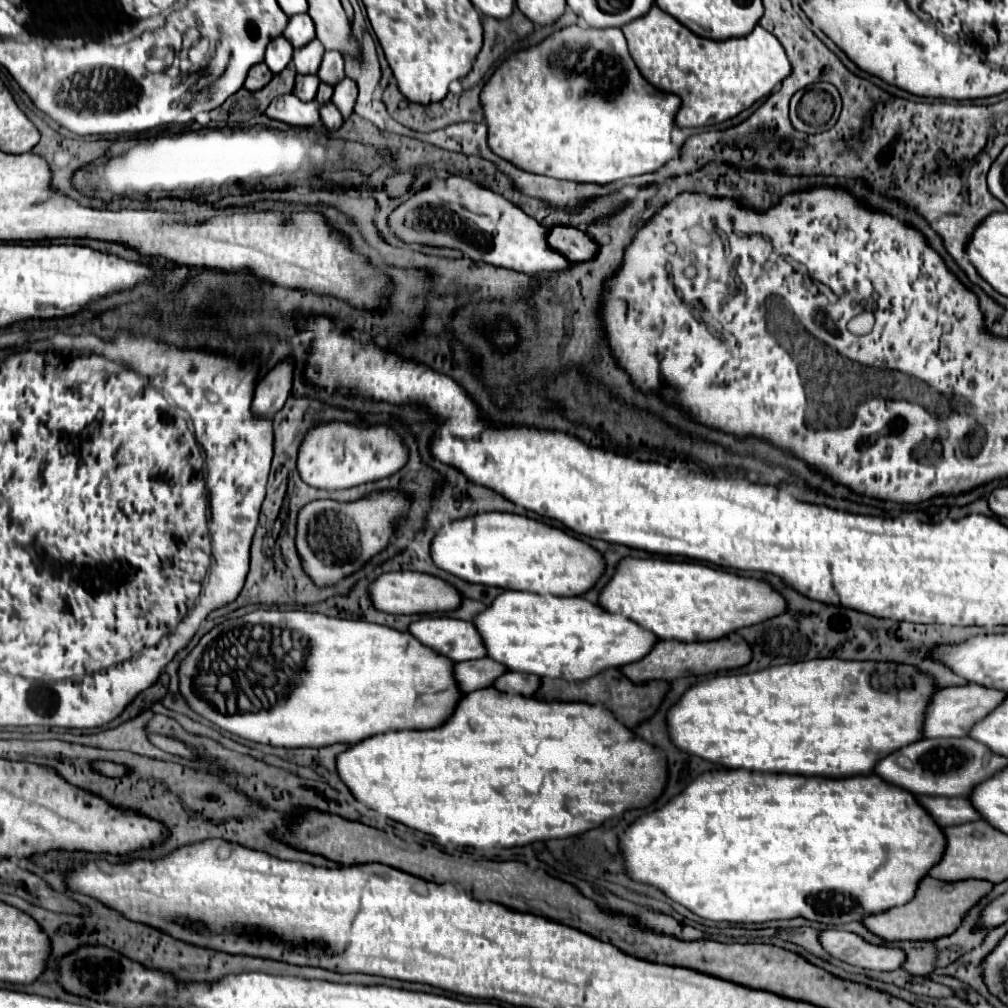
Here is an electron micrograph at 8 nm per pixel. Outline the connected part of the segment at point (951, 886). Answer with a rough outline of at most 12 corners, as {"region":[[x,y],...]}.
{"region":[[926,876],[916,896],[862,922],[888,942],[938,940],[992,890]]}

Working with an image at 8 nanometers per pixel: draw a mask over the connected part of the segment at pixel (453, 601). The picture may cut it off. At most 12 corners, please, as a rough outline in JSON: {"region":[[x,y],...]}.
{"region":[[422,572],[382,574],[372,602],[388,614],[458,610],[462,594]]}

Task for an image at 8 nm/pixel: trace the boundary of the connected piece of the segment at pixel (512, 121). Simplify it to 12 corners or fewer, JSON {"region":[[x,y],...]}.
{"region":[[566,26],[484,84],[490,150],[608,184],[678,154],[680,98],[620,28]]}

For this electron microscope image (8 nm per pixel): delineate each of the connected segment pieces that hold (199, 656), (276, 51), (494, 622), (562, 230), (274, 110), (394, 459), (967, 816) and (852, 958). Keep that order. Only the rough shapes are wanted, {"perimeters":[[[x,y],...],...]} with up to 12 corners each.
{"perimeters":[[[304,610],[218,624],[192,710],[252,742],[438,728],[454,662]],[[284,36],[268,44],[264,62],[282,72],[294,52]],[[506,590],[474,618],[494,688],[642,660],[648,628],[580,596]],[[554,226],[548,244],[566,260],[596,256],[598,246],[586,232]],[[278,96],[264,112],[290,126],[320,122],[316,102]],[[318,422],[300,478],[324,490],[392,476],[408,462],[388,424]],[[918,796],[920,804],[948,828],[980,820],[970,800]],[[824,930],[834,958],[866,970],[898,970],[904,950],[874,946],[852,932]]]}

